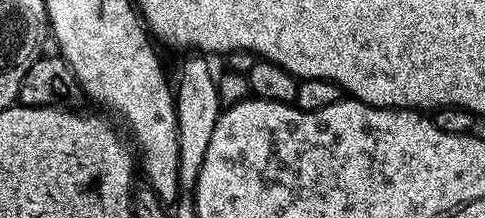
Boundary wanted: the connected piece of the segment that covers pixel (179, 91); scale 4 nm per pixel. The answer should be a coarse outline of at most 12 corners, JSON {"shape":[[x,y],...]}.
{"shape":[[190,54],[174,88],[179,184],[192,190],[222,103],[216,78]]}

